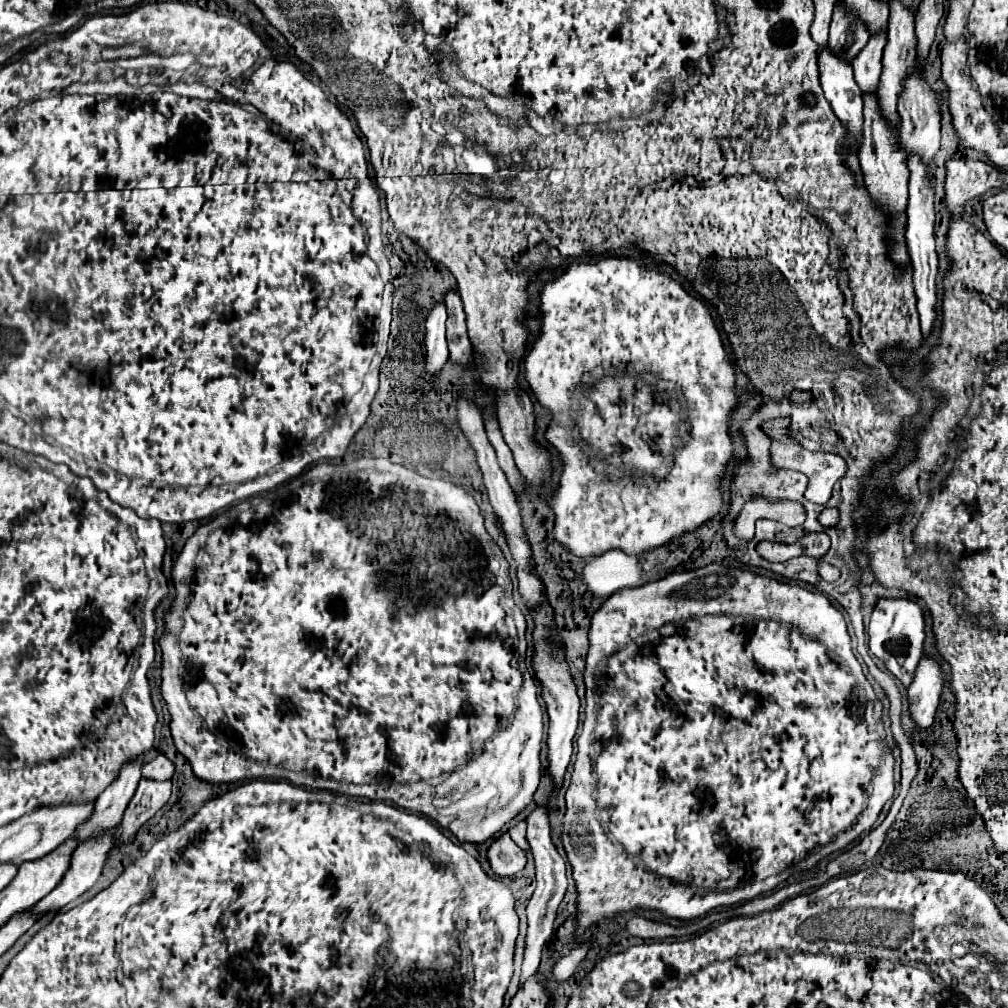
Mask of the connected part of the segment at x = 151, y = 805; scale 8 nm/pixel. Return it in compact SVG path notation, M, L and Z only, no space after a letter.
M141 778L133 800L129 802L123 820L121 820L121 844L127 844L135 838L135 832L155 816L171 796L171 780L155 782Z

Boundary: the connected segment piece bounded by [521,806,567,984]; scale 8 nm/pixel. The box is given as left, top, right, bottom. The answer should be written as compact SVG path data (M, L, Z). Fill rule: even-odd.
M533 806L533 810L527 816L527 842L531 846L533 858L535 858L535 868L537 868L537 888L535 894L527 906L527 918L529 918L529 932L527 932L527 948L525 948L525 960L521 966L521 984L533 976L539 968L541 962L541 950L549 936L553 934L553 922L557 908L563 900L565 888L567 888L567 876L565 876L565 860L559 856L551 842L549 834L549 808L547 806Z

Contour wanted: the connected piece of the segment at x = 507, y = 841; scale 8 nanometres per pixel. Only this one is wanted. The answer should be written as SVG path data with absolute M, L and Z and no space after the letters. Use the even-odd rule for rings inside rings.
M503 832L499 838L493 840L487 852L491 870L497 876L513 876L525 868L525 852L511 840L509 832Z

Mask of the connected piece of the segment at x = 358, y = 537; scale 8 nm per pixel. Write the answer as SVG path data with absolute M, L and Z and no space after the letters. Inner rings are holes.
M359 458L351 464L323 462L311 466L307 472L287 484L277 486L275 490L233 506L229 512L215 518L215 526L219 532L209 532L209 528L213 528L209 524L201 526L195 536L187 540L173 566L171 578L177 588L177 598L169 616L165 616L167 634L161 640L161 694L171 712L171 736L175 748L189 760L193 774L199 780L211 784L231 784L251 778L281 776L303 788L321 786L327 780L369 786L371 790L347 790L331 786L331 792L337 790L337 794L365 796L369 800L381 802L389 800L399 808L421 812L433 818L441 828L455 834L459 842L475 844L489 840L501 830L503 824L507 824L523 806L533 800L533 792L537 790L541 776L539 750L543 738L543 712L537 702L535 680L525 664L527 624L511 594L509 564L503 558L499 546L487 534L475 500L461 486L455 486L447 480L425 478L415 470L383 458ZM521 686L523 708L519 706Z

